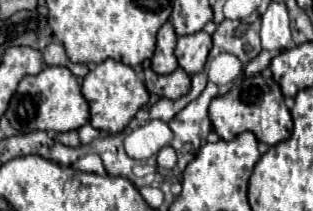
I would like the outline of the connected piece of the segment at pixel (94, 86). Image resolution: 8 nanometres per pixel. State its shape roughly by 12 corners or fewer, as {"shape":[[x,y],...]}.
{"shape":[[105,60],[85,76],[91,126],[119,134],[149,102],[131,66]]}

